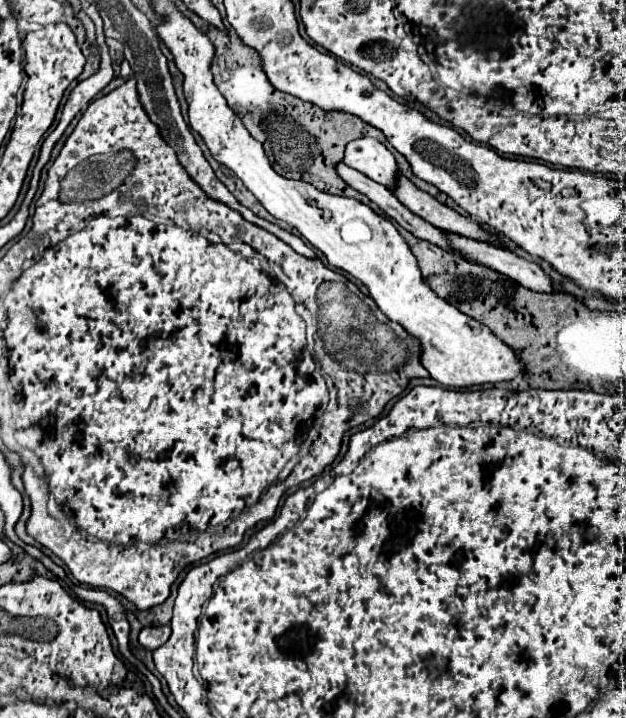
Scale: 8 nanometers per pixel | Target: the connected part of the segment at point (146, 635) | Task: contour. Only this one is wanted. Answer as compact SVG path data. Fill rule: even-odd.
M164 625L164 627L144 627L138 635L138 641L142 647L146 649L158 649L160 645L164 645L170 637L170 627Z

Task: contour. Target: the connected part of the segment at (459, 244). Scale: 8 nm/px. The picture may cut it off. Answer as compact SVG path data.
M442 231L450 245L452 245L452 251L460 251L468 257L472 257L474 261L478 261L478 265L486 265L486 267L492 267L496 269L498 273L504 273L508 275L510 279L518 281L520 285L528 287L528 289L534 289L534 291L552 291L552 283L548 279L548 275L532 261L526 261L526 259L520 259L516 257L514 253L506 251L506 249L500 249L500 247L494 247L494 245L488 245L484 241L474 241L470 237L460 237L458 233L450 233L450 231Z

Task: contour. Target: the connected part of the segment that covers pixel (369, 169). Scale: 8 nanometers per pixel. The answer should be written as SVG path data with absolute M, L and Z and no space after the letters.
M372 137L350 141L344 149L344 163L386 187L394 185L394 177L398 173L394 155L378 139Z

